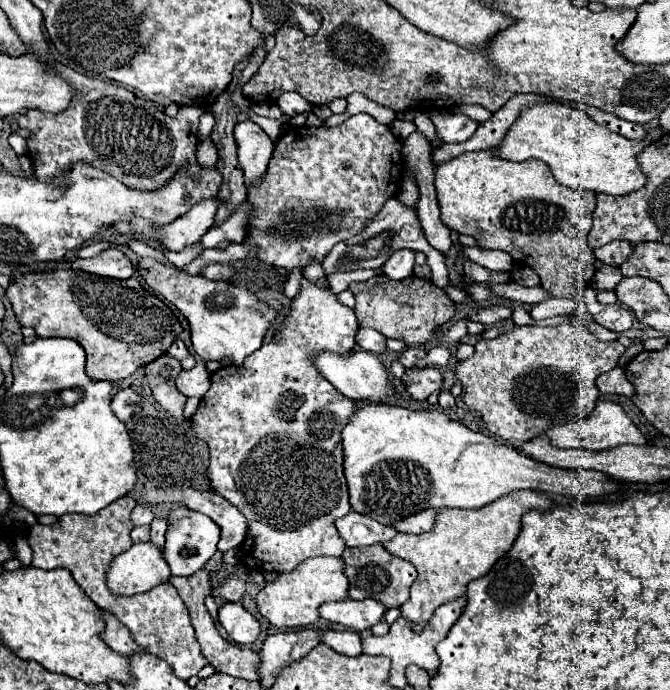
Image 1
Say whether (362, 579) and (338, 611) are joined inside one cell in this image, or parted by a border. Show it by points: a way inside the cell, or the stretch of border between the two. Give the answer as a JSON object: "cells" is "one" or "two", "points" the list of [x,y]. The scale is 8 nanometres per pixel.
{"cells":"two","points":[[348,597],[356,601],[361,601],[367,598],[374,598],[375,600],[381,602],[381,604],[383,604],[383,606],[386,609]]}

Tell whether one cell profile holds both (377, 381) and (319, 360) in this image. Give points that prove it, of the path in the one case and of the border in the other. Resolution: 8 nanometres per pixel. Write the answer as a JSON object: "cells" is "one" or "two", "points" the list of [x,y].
{"cells":"one","points":[[370,381]]}

